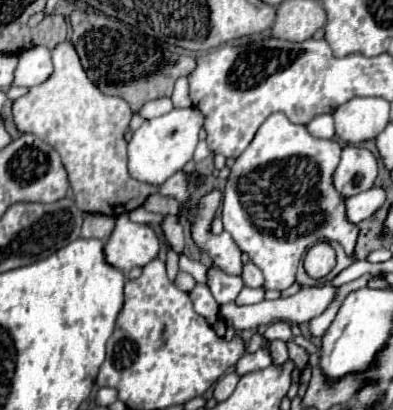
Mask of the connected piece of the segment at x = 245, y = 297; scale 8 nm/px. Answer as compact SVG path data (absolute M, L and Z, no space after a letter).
M245 287L245 289L239 293L239 297L235 299L235 303L239 303L239 305L251 305L251 303L263 301L263 297L265 297L265 287L259 287L259 289L249 289L249 287Z

